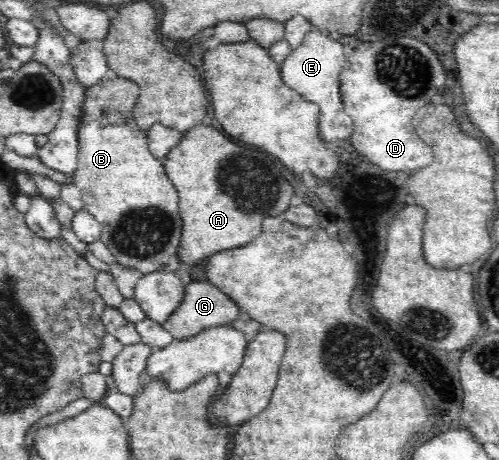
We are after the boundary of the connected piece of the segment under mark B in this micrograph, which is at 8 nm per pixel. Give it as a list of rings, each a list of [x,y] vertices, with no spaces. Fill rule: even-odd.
[[[118,77],[104,79],[84,91],[82,117],[77,135],[79,151],[73,183],[82,191],[84,206],[103,226],[101,240],[107,244],[114,256],[114,262],[139,270],[143,274],[159,271],[172,256],[177,254],[182,234],[182,220],[178,216],[178,194],[168,182],[162,161],[149,149],[147,133],[138,128],[132,112],[140,94],[136,82]]]

